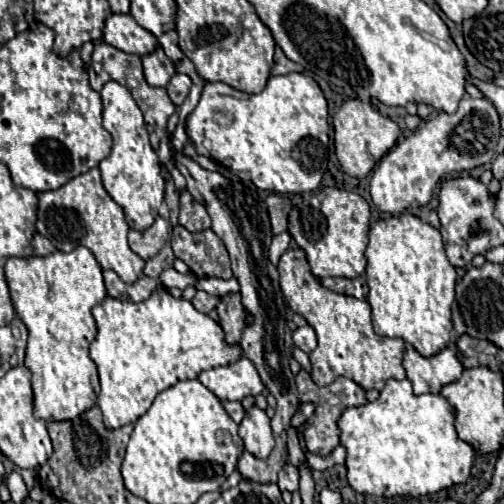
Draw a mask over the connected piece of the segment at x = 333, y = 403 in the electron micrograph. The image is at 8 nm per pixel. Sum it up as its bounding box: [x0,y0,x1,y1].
[296,369,368,455]

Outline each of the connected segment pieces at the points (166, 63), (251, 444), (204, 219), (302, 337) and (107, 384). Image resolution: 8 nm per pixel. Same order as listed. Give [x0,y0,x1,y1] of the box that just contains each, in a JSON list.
[[142,49,176,87],[240,405,273,457],[180,189,210,233],[292,325,316,353],[90,289,242,429]]

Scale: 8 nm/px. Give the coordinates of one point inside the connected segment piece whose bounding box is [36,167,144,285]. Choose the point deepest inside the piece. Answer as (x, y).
(81, 212)

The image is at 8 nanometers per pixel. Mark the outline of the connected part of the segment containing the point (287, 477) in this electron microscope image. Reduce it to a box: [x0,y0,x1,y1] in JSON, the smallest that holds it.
[278,463,300,493]

